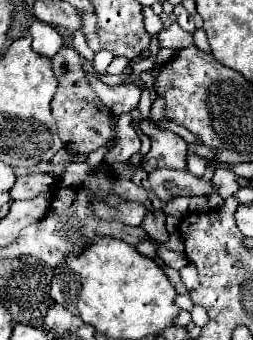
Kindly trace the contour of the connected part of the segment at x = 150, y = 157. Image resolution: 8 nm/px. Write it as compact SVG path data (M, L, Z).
M143 118L139 128L151 140L151 150L145 154L143 170L151 174L157 168L177 168L185 170L187 142L167 128L159 128L153 120Z

